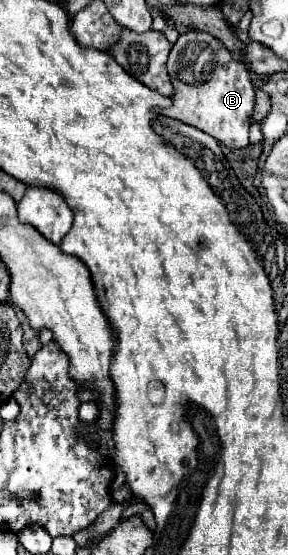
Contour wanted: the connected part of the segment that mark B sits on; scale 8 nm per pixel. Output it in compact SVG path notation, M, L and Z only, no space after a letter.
M195 29L181 33L169 53L167 71L175 89L171 97L173 105L159 113L209 133L229 149L243 149L249 145L249 119L255 105L251 71L245 63L233 59L219 39Z

